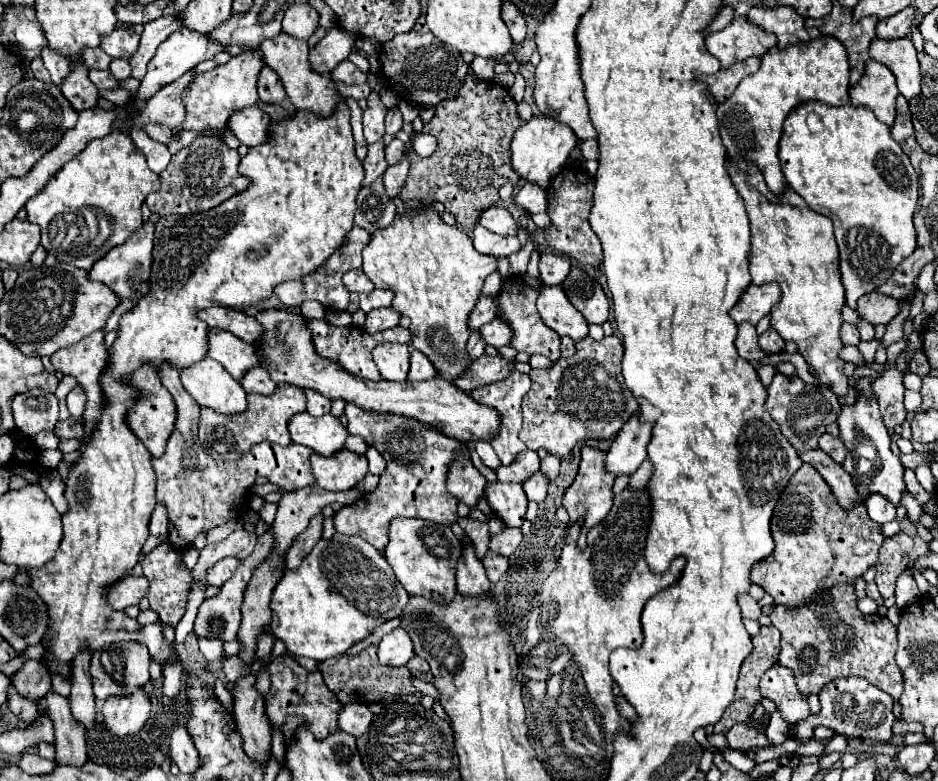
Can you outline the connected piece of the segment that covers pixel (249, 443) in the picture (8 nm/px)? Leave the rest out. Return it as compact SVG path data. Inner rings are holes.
M278 384L270 396L248 394L248 408L240 414L224 416L220 412L214 412L212 408L200 408L198 440L206 448L206 452L216 460L236 460L242 454L246 454L254 444L260 444L264 440L286 446L290 444L288 418L304 410L306 410L304 390L292 384Z

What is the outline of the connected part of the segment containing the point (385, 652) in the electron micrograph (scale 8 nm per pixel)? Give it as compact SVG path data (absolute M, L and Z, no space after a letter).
M396 628L390 634L386 634L378 644L378 660L382 666L402 668L412 656L414 656L412 640L408 632L404 632L402 628Z

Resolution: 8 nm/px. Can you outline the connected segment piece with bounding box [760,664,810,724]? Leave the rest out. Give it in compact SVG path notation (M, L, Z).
M774 664L760 680L760 690L762 696L770 698L778 712L782 714L784 722L794 724L800 720L806 720L810 714L806 698L800 698L796 690L796 680L792 678L792 670Z

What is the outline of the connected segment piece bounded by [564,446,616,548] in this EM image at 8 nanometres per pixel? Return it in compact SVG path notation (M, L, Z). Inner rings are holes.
M582 446L582 462L580 462L580 470L576 480L572 482L572 486L566 490L564 494L564 508L570 514L570 524L574 524L576 520L584 520L582 526L582 534L578 538L578 546L584 548L586 546L586 532L590 530L590 526L596 526L596 522L602 522L604 516L610 512L612 508L612 484L614 484L614 474L606 470L606 450L594 448L594 446Z

